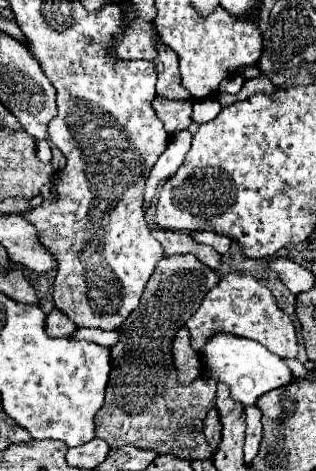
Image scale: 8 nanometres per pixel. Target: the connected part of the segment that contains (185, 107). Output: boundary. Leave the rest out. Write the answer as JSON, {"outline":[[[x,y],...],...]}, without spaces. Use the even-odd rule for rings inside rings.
{"outline":[[[156,98],[152,102],[158,118],[164,122],[168,134],[176,134],[186,130],[192,122],[192,102],[190,100],[164,100]]]}

